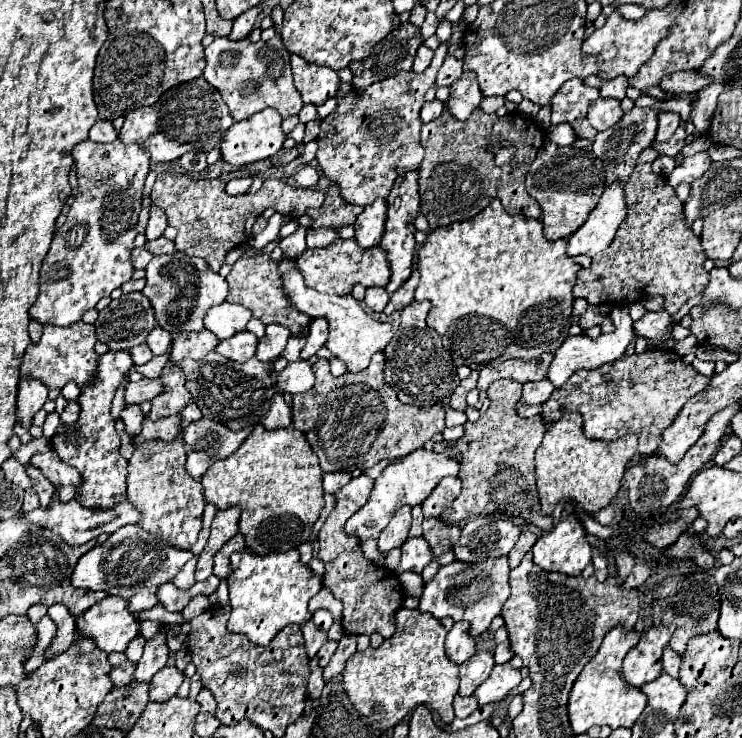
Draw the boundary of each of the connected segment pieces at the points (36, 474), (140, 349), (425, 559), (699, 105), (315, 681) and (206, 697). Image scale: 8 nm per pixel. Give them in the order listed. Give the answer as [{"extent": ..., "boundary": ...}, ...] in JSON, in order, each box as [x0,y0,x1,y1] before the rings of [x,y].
[{"extent":[26,464,54,506],"boundary":[[[32,464],[26,466],[26,472],[32,480],[32,488],[36,490],[38,498],[40,498],[40,506],[48,506],[50,504],[50,498],[54,494],[54,484],[40,472],[40,468],[34,468]]]},{"extent":[130,342,152,364],"boundary":[[[146,342],[140,344],[140,346],[136,346],[136,348],[132,348],[130,354],[132,354],[134,364],[146,364],[152,358],[152,352],[150,352],[150,348],[148,348]]]},{"extent":[394,538,432,576],"boundary":[[[410,538],[402,546],[402,558],[394,572],[396,572],[396,576],[406,570],[420,574],[424,570],[424,566],[430,562],[432,562],[432,552],[428,548],[428,542],[422,538]]]},{"extent":[690,82,724,132],"boundary":[[[712,82],[708,88],[702,88],[698,92],[698,100],[690,112],[690,122],[696,126],[698,132],[706,132],[710,128],[720,92],[724,92],[724,84],[716,84],[716,82]]]},{"extent":[308,666,324,706],"boundary":[[[316,666],[312,668],[310,672],[310,678],[308,678],[308,698],[314,700],[314,704],[318,706],[318,698],[320,698],[320,692],[324,688],[324,678],[322,678],[322,668]]]},{"extent":[196,688,216,722],"boundary":[[[202,688],[196,700],[198,700],[200,706],[202,706],[200,714],[196,716],[196,722],[204,722],[204,720],[208,720],[210,716],[214,716],[214,712],[216,712],[216,700],[214,700],[214,696],[212,696],[212,692],[210,692],[208,688]]]}]

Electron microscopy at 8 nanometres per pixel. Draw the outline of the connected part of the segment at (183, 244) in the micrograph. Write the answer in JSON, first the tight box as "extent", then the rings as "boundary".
{"extent":[150,172,324,272],"boundary":[[[162,172],[156,176],[150,194],[152,204],[160,206],[168,216],[168,224],[178,230],[178,236],[174,240],[176,250],[188,256],[204,258],[214,272],[218,272],[224,264],[226,252],[240,246],[252,236],[252,226],[246,224],[254,224],[266,208],[274,208],[276,212],[296,218],[302,216],[306,208],[318,208],[324,202],[324,194],[320,190],[290,186],[278,178],[268,178],[256,194],[242,196],[228,196],[224,192],[224,184],[226,182],[222,180],[194,180],[186,174]]]}

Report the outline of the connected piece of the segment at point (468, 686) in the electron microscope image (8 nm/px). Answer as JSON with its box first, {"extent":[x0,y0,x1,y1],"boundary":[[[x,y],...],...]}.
{"extent":[460,650,494,696],"boundary":[[[478,650],[464,664],[460,664],[460,696],[470,696],[490,676],[494,668],[494,656],[490,650]]]}

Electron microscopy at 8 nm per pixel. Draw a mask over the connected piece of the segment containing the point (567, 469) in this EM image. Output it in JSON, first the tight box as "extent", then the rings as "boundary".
{"extent":[536,412,638,516],"boundary":[[[578,412],[564,414],[558,422],[550,424],[542,444],[536,450],[536,486],[546,516],[552,514],[556,504],[564,498],[576,500],[588,514],[596,514],[612,502],[618,494],[626,464],[636,454],[638,438],[634,434],[622,436],[614,442],[590,440],[582,430],[582,416]]]}

